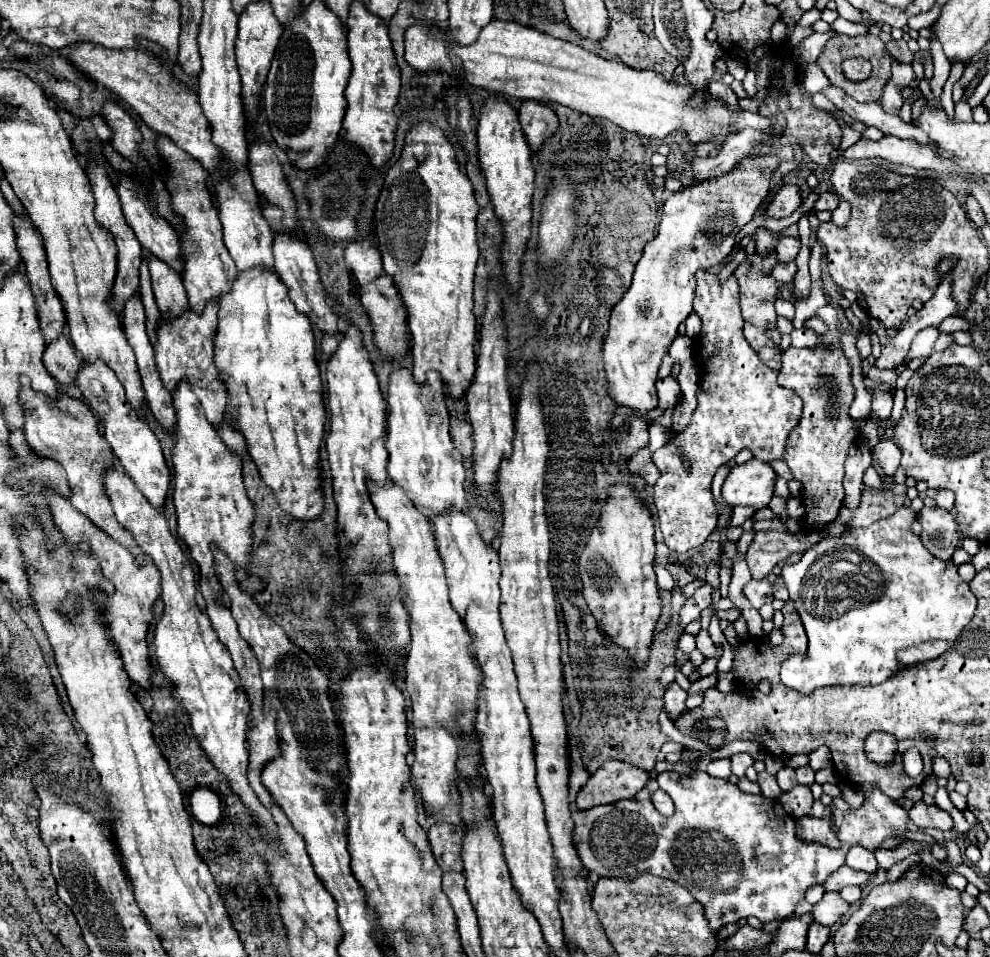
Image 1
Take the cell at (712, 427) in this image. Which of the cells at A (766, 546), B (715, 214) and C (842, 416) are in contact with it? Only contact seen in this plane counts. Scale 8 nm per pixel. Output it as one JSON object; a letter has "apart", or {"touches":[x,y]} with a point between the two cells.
{"A":"apart","B":{"touches":[696,283]},"C":{"touches":[800,415]}}

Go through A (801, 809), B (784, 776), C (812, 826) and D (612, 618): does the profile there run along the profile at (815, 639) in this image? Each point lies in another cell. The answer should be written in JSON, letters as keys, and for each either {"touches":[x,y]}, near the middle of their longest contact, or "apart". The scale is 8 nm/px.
{"A":"apart","B":"apart","C":"apart","D":"apart"}

